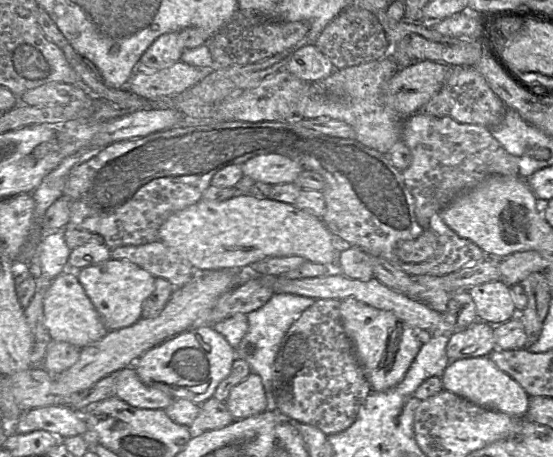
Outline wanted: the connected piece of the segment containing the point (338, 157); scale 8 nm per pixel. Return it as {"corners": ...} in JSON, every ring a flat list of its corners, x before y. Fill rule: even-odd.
{"corners":[[298,120,293,121,225,121,210,124,178,126,163,131,158,131,144,137,118,141,103,147,95,156,74,166,70,171,67,181,63,188,63,194,70,200,70,218,65,227,85,230,90,233,98,234,103,238,104,244,110,249,120,246,137,246,158,241,158,232,165,219,172,213,183,210,203,198,203,193,211,185,213,175,228,165,243,164,248,159,264,154,279,154,286,156,303,169,318,172,325,180,325,188,322,191,325,198,325,213,322,221,329,231,339,240,340,247,357,247,364,250,370,256,377,256,386,259,393,266,407,273,408,275,433,275,443,276,457,271,467,265,477,263,485,259,487,255,479,246,469,239,459,236,443,220,441,213,434,213,428,224,428,228,423,228,417,221,415,215,415,199,405,184,402,171,398,170,389,160,388,155,371,149,356,139,336,138,324,135,312,129,303,127]]}

